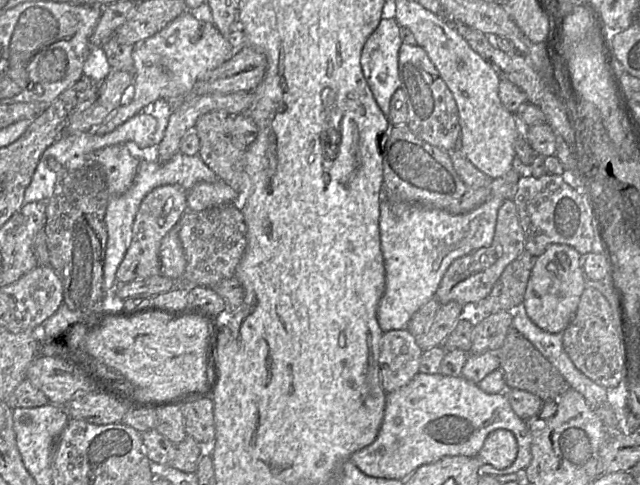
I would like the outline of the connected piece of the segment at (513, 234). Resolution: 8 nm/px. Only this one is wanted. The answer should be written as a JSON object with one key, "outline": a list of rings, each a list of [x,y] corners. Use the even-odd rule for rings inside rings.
{"outline":[[[507,199],[498,210],[495,235],[489,247],[482,247],[457,258],[446,270],[434,295],[441,305],[456,301],[472,311],[473,306],[491,292],[504,269],[525,250],[525,236],[520,225],[517,206],[513,199]]]}

